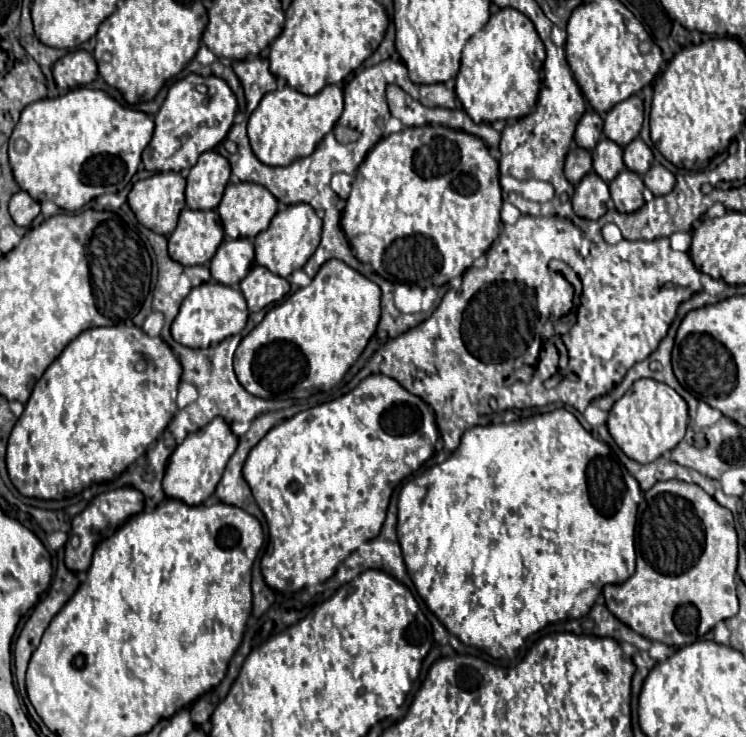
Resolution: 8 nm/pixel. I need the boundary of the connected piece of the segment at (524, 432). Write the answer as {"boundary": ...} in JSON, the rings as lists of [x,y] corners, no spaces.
{"boundary":[[[565,408],[547,412],[547,414],[535,414],[523,420],[515,420],[511,424],[501,422],[501,424],[489,424],[489,426],[473,426],[463,434],[461,446],[449,456],[449,460],[425,470],[421,476],[415,476],[401,488],[397,502],[397,536],[403,550],[407,572],[419,596],[429,606],[429,610],[463,644],[475,646],[493,658],[513,660],[531,634],[535,634],[537,630],[545,628],[551,622],[585,616],[589,608],[595,604],[605,584],[621,584],[629,576],[633,576],[637,500],[631,490],[637,490],[637,488],[627,478],[631,480],[631,476],[619,464],[617,456],[611,452],[611,448],[605,442],[599,442],[597,438],[593,438],[579,424],[579,420]]]}

